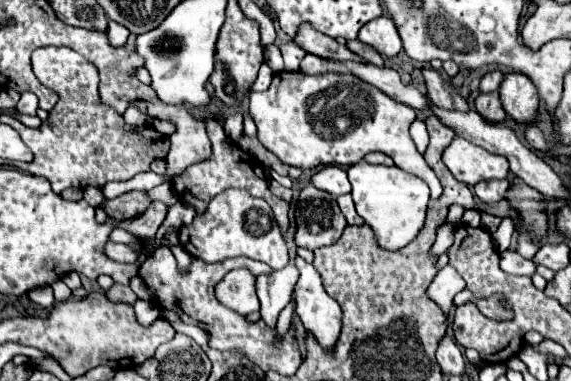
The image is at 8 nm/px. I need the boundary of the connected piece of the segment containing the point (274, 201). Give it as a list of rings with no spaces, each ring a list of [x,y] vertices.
[[[207,116],[203,118],[205,122],[205,128],[207,128],[207,136],[213,144],[213,154],[211,158],[199,162],[199,164],[191,164],[189,168],[185,168],[181,174],[173,176],[173,188],[179,196],[179,200],[191,208],[195,208],[195,212],[201,214],[201,210],[207,206],[209,198],[215,198],[219,192],[223,190],[229,190],[229,188],[239,188],[239,190],[247,190],[251,196],[257,196],[257,198],[263,198],[273,214],[275,214],[275,222],[277,226],[281,228],[283,236],[287,234],[289,230],[289,204],[277,196],[271,194],[269,186],[267,186],[267,176],[265,176],[265,170],[263,170],[263,164],[259,160],[255,160],[249,152],[241,150],[235,142],[231,142],[225,132],[223,132],[223,126],[213,118],[213,116]]]

